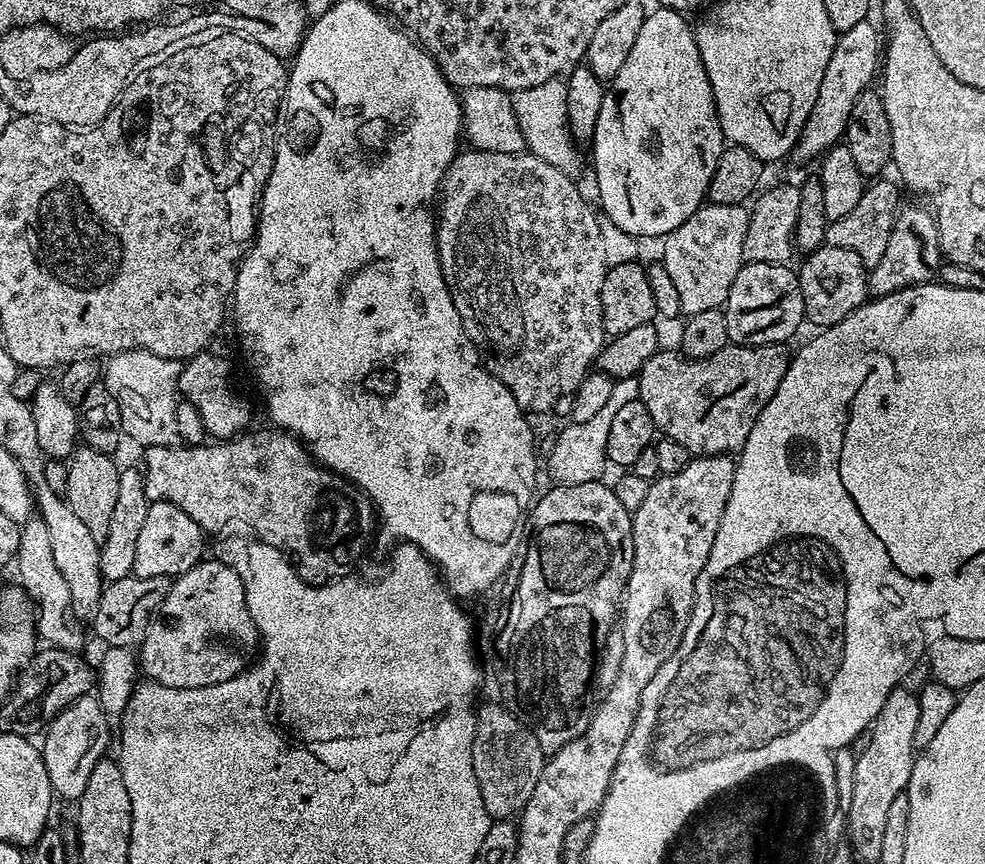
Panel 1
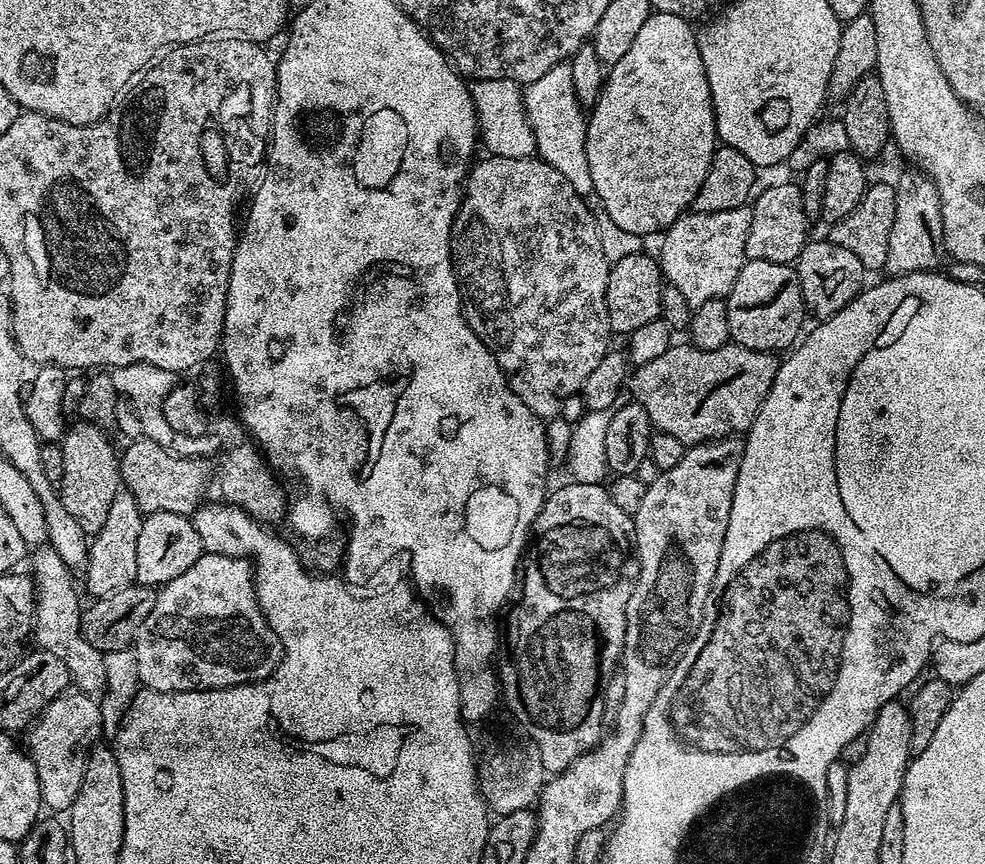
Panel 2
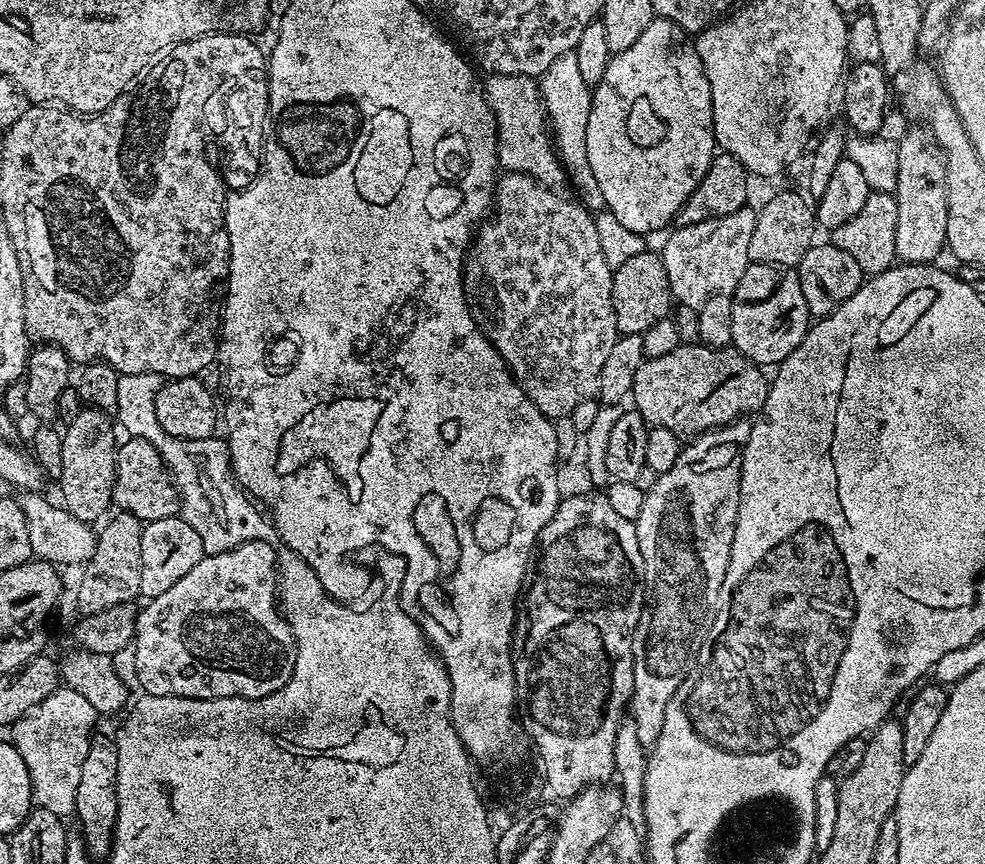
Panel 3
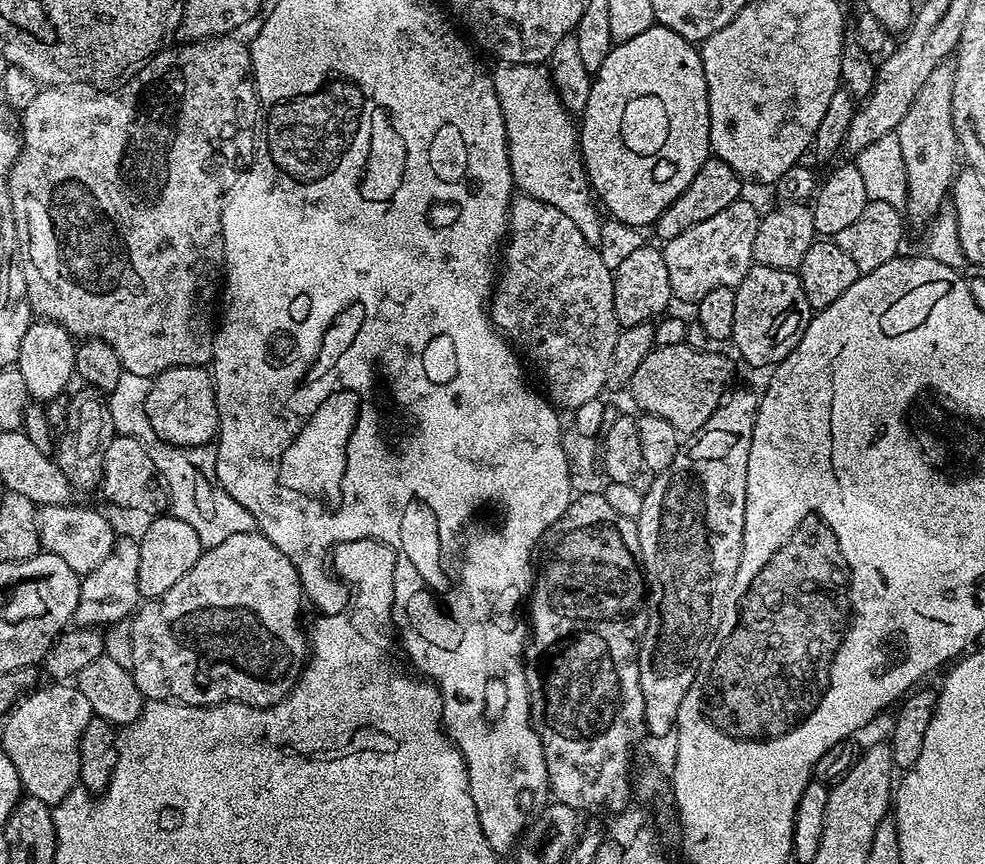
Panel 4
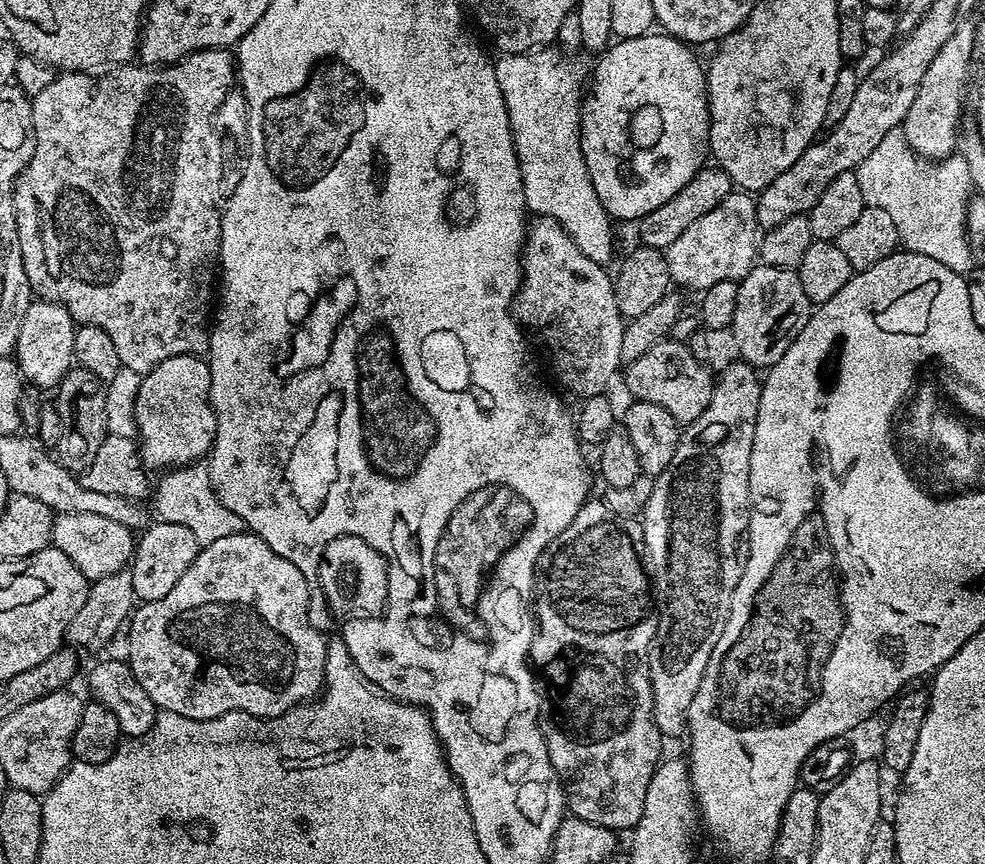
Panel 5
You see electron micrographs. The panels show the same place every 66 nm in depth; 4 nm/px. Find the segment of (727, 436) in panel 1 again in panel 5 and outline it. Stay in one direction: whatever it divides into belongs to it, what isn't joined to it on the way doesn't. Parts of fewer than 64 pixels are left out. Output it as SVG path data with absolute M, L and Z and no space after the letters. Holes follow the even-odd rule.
M671 338L660 340L650 346L650 350L642 354L642 358L627 365L626 371L628 373L624 376L624 384L632 395L631 399L654 402L654 406L662 406L666 414L675 418L677 425L692 424L710 402L714 383L713 369L694 358L687 343L680 343Z

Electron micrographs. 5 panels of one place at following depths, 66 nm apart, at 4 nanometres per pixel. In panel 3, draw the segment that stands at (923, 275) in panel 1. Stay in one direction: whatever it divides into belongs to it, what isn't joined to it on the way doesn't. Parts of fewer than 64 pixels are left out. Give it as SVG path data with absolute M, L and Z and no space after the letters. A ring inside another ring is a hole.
M912 126L912 129L905 134L904 137L899 137L896 149L898 150L898 182L896 183L896 191L894 193L898 202L898 226L894 229L894 246L896 247L897 261L906 264L930 264L939 261L940 251L945 251L948 239L946 238L946 222L948 221L948 179L946 178L946 158L944 151L936 145L936 140L924 126Z

